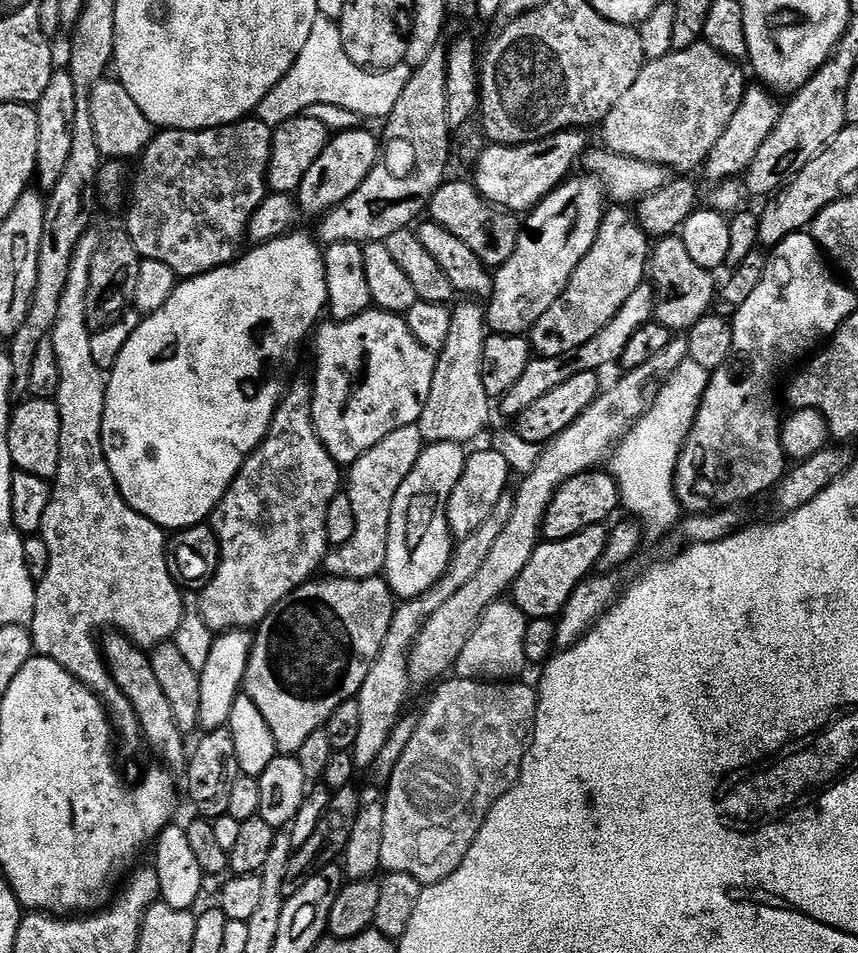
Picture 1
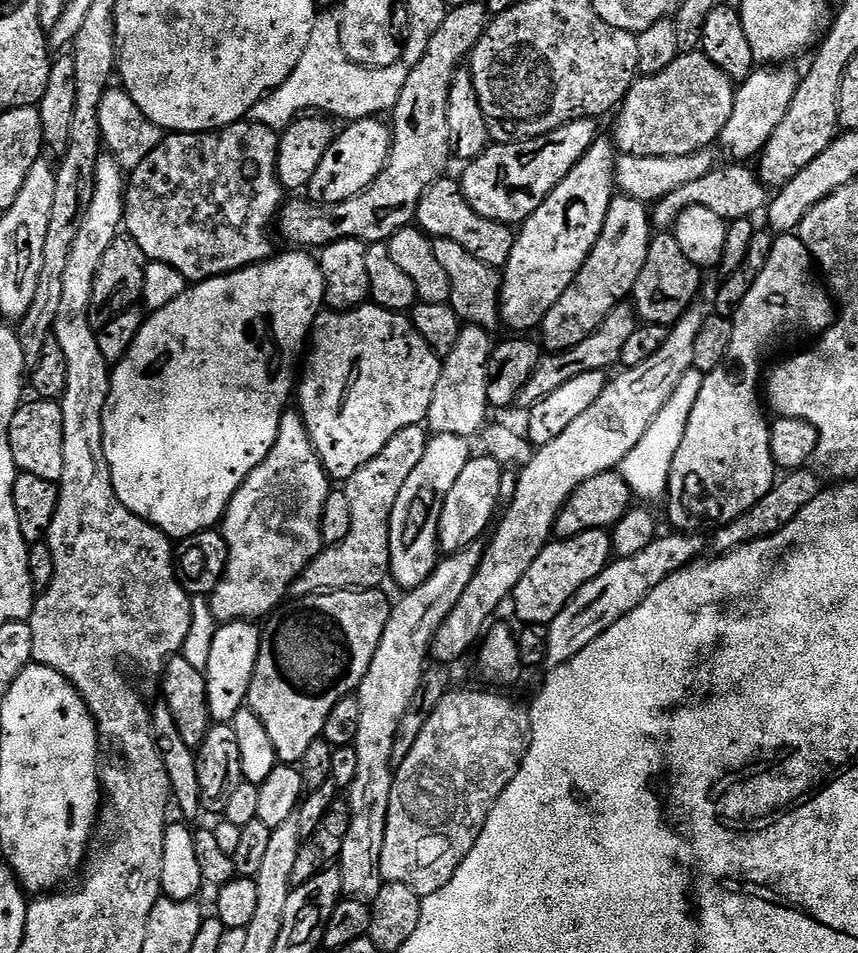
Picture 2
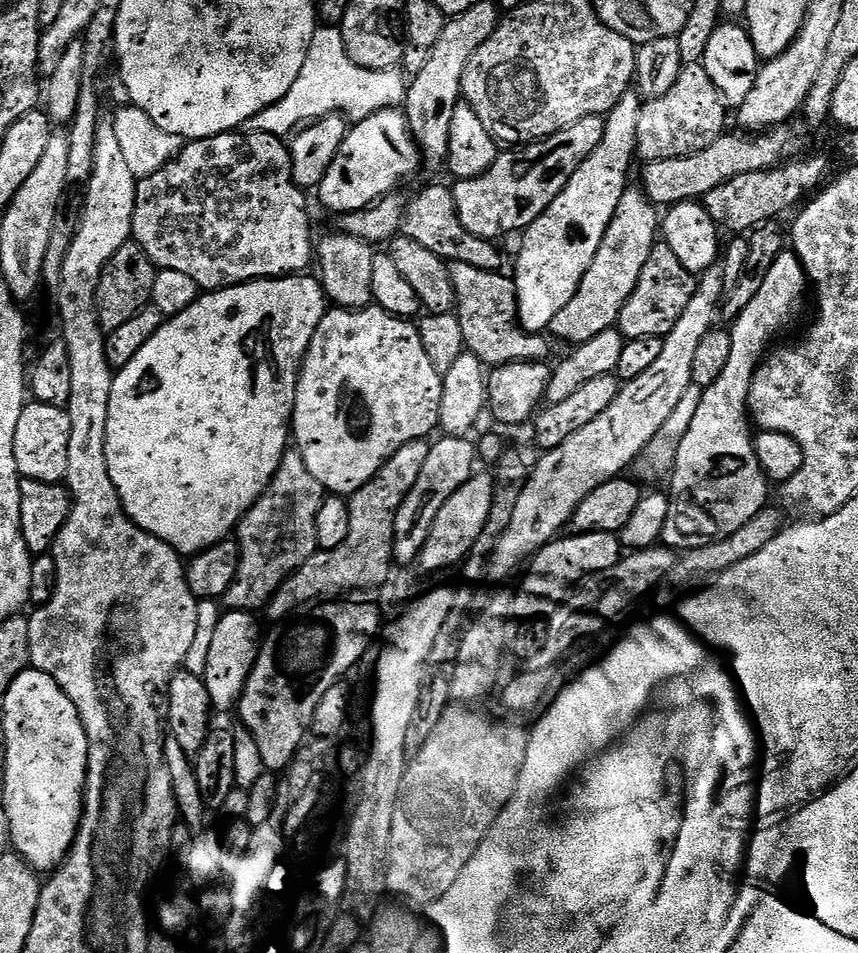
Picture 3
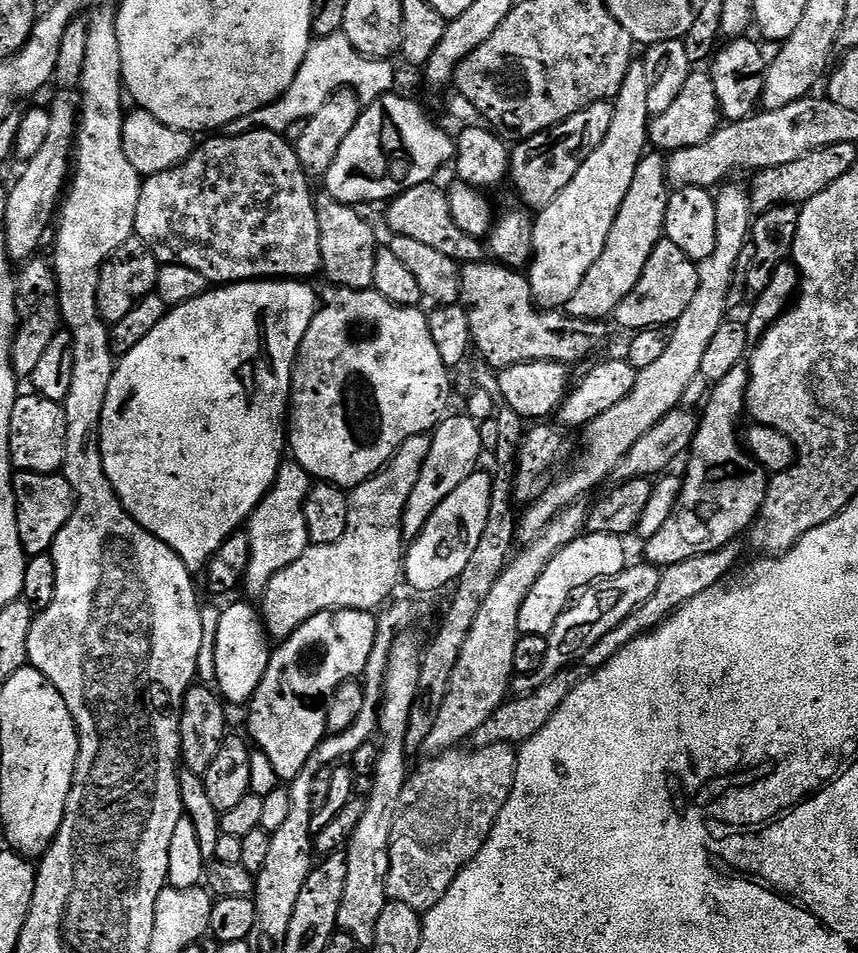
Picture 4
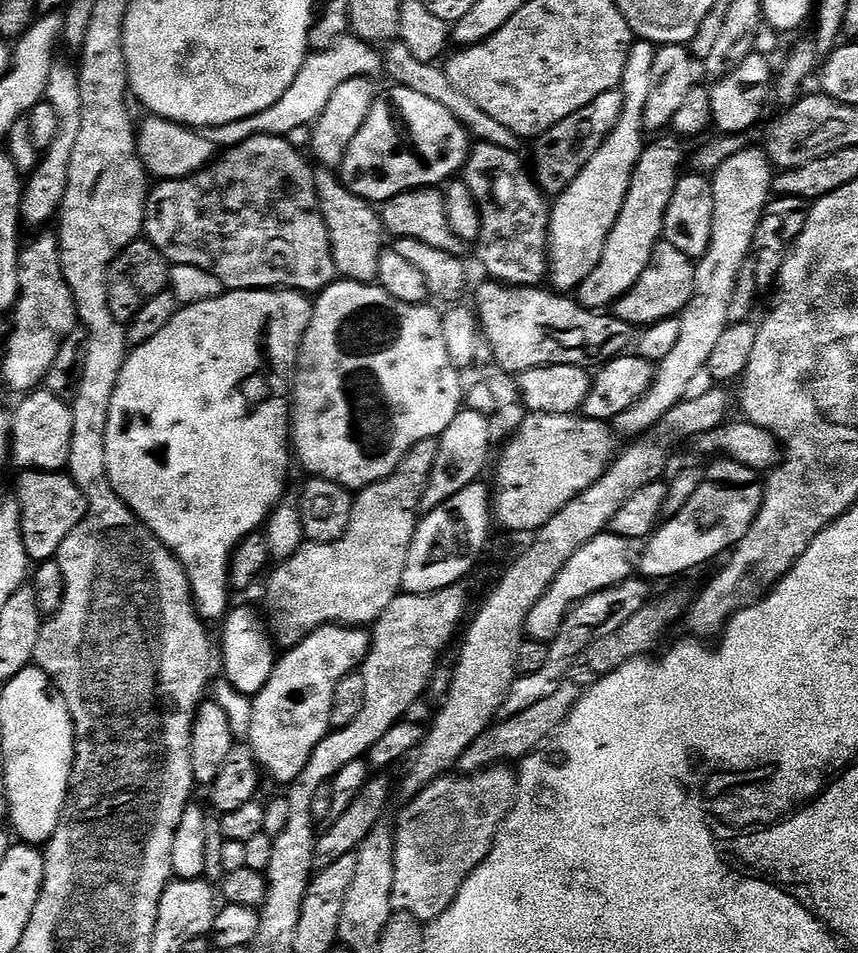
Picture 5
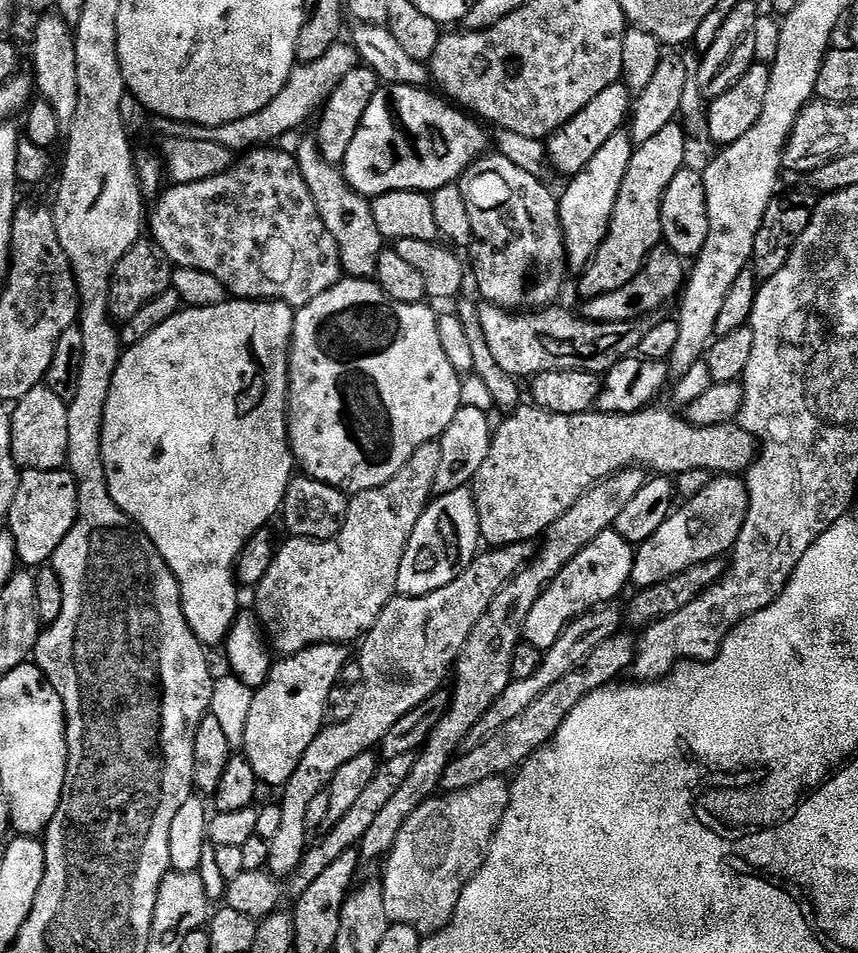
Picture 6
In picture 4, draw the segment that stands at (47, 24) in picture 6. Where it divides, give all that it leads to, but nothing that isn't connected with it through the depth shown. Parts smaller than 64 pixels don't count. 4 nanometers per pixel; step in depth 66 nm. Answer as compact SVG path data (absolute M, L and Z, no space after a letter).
M60 96L48 108L50 114L50 130L46 137L46 143L23 165L24 173L16 180L16 185L11 185L8 193L8 205L6 206L6 246L8 257L13 262L27 262L37 255L40 243L44 240L44 231L51 229L54 224L54 217L58 212L58 205L66 192L66 185L70 180L70 165L74 160L74 145L78 131L78 104L75 99L67 100Z

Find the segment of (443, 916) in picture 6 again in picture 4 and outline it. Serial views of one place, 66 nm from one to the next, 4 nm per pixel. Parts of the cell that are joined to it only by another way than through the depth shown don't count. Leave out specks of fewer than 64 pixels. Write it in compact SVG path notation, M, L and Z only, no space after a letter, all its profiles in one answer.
M491 744L485 748L472 748L468 752L460 752L462 750L449 750L440 753L435 758L425 759L425 764L420 769L413 771L408 777L408 781L404 783L402 790L402 802L398 814L394 818L394 830L390 838L390 874L388 875L388 898L389 900L397 900L398 902L406 902L406 906L410 906L414 911L427 914L435 904L437 904L446 894L446 890L450 890L450 886L458 878L460 871L470 863L478 854L478 850L482 850L482 846L486 842L486 838L490 834L490 830L494 826L494 822L498 818L498 814L502 810L502 806L506 806L506 802L512 793L514 786L514 778L516 777L516 757L517 749L510 744Z

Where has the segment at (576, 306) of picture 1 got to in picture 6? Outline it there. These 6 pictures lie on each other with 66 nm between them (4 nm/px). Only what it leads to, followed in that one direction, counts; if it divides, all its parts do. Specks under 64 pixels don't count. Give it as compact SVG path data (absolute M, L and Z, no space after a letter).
M673 122L663 126L654 138L640 144L633 151L626 178L622 178L622 190L618 190L618 202L606 238L592 257L592 263L583 269L581 276L584 277L580 280L581 297L591 298L622 290L626 282L640 273L648 255L661 243L662 198L666 194L666 186L674 182L674 174L685 167L688 145L690 139L684 132L683 123Z

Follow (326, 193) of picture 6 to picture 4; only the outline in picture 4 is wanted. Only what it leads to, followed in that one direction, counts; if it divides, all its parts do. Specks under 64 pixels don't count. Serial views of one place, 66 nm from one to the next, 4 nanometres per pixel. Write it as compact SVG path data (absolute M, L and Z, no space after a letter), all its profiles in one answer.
M316 196L322 276L329 280L329 285L362 292L371 289L374 282L374 258L378 243L375 230L356 212L359 211L353 205L338 202L333 196Z

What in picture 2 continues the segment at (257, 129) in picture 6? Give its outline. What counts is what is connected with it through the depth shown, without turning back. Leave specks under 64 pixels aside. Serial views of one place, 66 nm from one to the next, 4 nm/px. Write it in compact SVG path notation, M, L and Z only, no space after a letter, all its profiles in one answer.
M321 11L314 22L314 30L310 30L306 54L302 54L302 62L294 66L294 74L269 96L261 98L252 107L250 116L255 123L277 130L287 128L301 114L311 112L332 118L341 116L344 122L376 118L391 113L398 102L398 94L402 94L402 86L406 86L408 70L402 62L385 68L367 68L350 62L342 50L339 15L335 11Z

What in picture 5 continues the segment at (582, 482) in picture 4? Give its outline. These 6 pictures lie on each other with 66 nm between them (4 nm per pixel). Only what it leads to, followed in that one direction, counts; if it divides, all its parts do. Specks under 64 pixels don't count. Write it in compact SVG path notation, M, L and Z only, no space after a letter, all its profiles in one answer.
M745 146L738 154L726 158L726 162L722 162L722 166L711 173L714 230L710 234L710 246L706 254L695 261L694 294L679 317L678 343L674 345L674 350L670 350L670 354L666 354L666 358L655 365L652 385L646 394L642 394L642 398L634 402L630 410L616 417L614 428L621 437L638 438L651 432L667 412L685 400L686 385L690 383L690 378L694 378L698 370L707 368L714 345L718 343L718 338L722 338L722 330L729 326L730 298L734 298L738 270L742 270L742 262L752 256L754 234L758 230L758 222L764 217L774 188L774 168L768 153L756 148Z

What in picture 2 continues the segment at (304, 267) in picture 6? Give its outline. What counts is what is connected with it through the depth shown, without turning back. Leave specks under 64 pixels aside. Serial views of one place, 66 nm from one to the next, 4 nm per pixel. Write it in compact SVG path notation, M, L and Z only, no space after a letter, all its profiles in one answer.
M241 122L231 124L225 128L217 128L214 132L173 132L161 139L160 145L142 162L138 162L136 168L131 169L124 189L124 222L123 231L138 246L142 246L142 254L148 256L149 261L157 260L166 266L174 266L178 274L182 274L189 282L209 280L215 276L225 276L231 272L237 272L243 268L249 268L251 264L260 264L273 255L272 240L268 237L268 227L273 227L274 221L279 217L281 207L286 199L286 189L280 185L278 178L278 146L280 138L277 129L267 128L255 122Z

